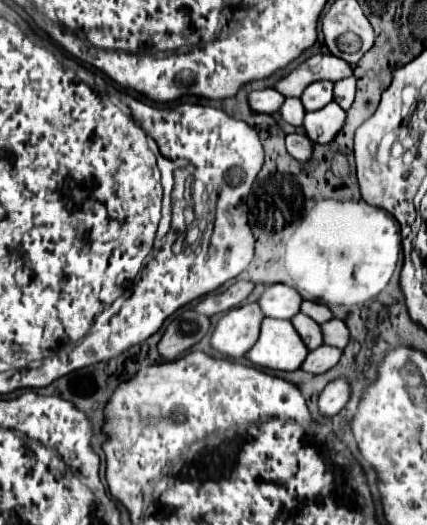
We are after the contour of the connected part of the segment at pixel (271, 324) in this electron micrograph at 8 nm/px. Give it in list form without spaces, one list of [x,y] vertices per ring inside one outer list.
[[[264,318],[260,338],[246,358],[262,368],[292,372],[302,366],[308,352],[290,320]]]

